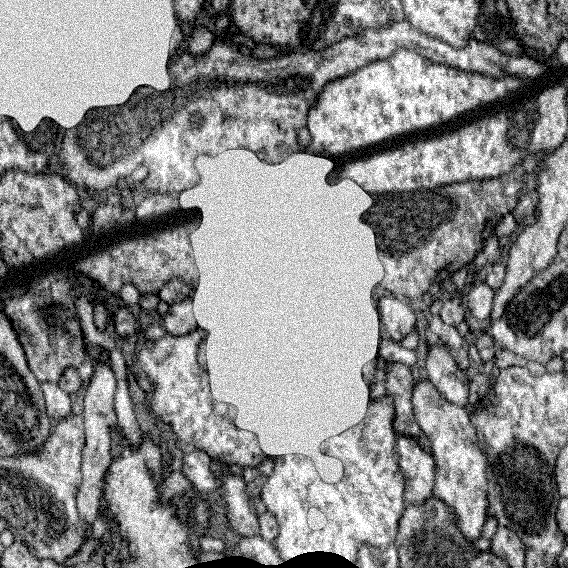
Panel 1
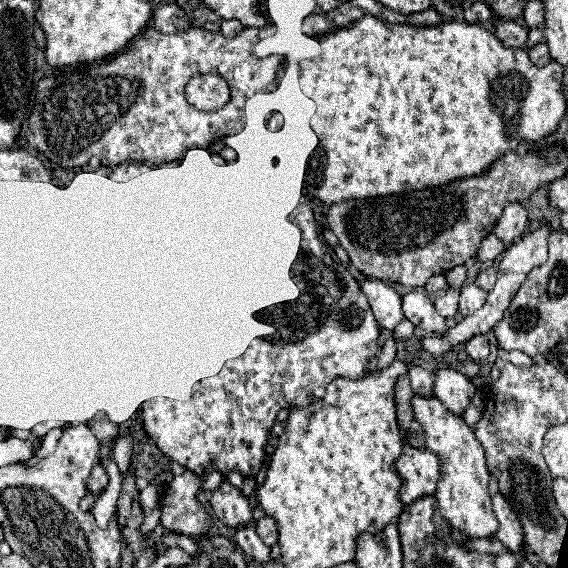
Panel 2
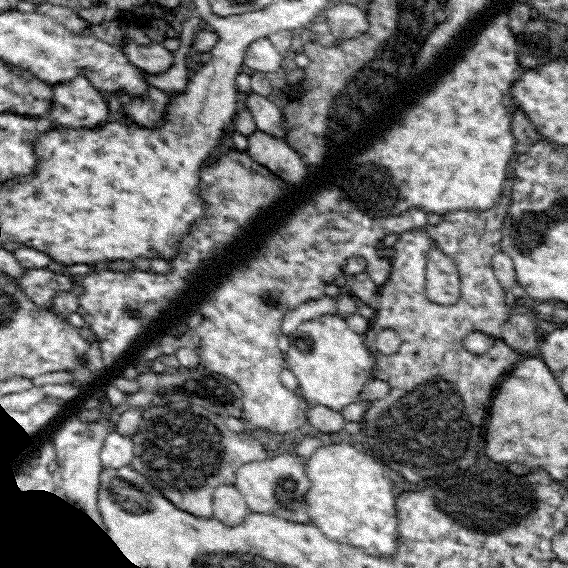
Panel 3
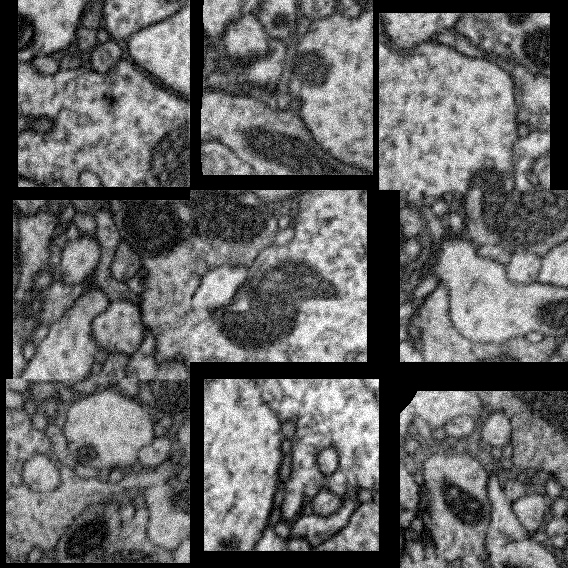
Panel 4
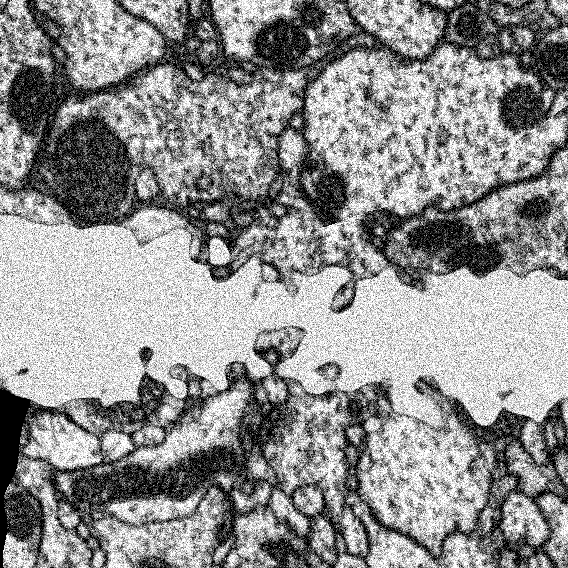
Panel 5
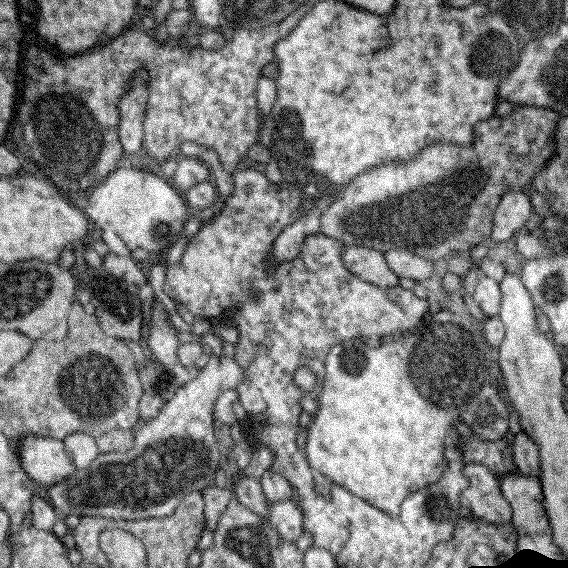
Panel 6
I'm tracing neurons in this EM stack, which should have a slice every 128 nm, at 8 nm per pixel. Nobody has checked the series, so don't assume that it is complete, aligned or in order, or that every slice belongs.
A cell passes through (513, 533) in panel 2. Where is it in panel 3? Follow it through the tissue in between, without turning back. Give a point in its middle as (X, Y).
(69, 17)

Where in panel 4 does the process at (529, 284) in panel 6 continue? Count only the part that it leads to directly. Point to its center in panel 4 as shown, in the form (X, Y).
(454, 505)

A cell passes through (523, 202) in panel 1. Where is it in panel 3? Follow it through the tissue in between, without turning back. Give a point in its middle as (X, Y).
(346, 18)

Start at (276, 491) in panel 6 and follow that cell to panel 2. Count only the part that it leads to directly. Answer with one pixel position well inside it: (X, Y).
(228, 504)

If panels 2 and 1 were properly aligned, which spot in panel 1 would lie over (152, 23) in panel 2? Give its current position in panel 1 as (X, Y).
(179, 41)

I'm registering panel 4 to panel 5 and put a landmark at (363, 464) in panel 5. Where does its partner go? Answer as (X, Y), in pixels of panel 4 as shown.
(276, 456)

